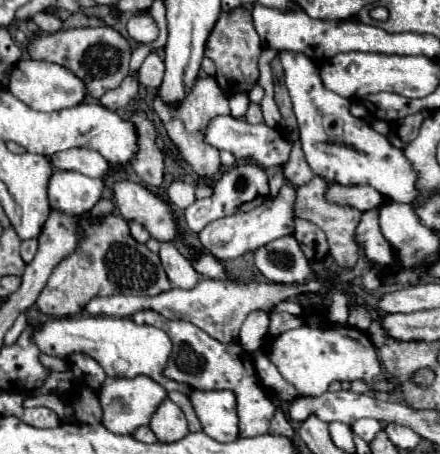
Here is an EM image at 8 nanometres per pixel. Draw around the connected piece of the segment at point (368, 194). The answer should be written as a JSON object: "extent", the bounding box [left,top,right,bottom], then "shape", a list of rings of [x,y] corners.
{"extent":[327,184,387,212],"shape":[[[341,184],[329,186],[327,200],[335,204],[351,204],[361,212],[367,212],[371,208],[381,208],[387,202],[385,196],[371,186],[341,186]]]}

